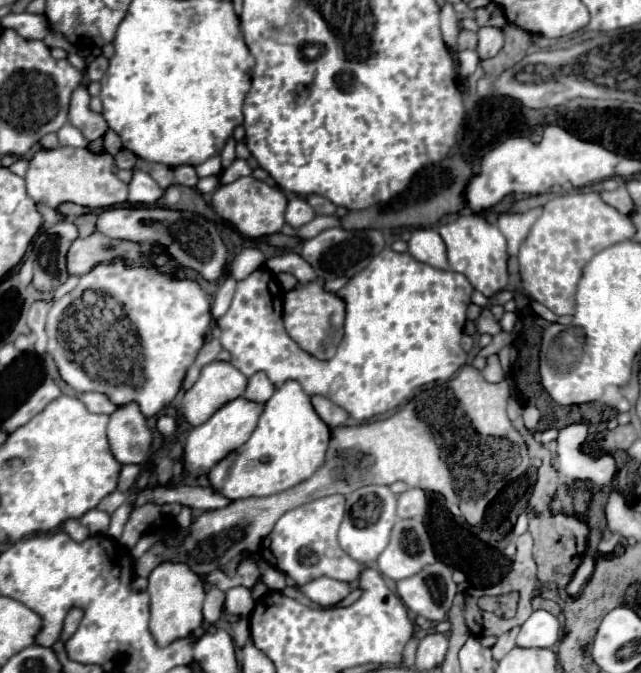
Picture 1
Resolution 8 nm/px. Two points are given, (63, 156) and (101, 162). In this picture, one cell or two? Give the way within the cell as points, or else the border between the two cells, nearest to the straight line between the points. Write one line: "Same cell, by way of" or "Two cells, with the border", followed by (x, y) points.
Same cell, by way of (80, 169)

